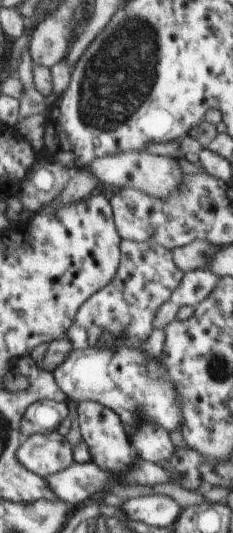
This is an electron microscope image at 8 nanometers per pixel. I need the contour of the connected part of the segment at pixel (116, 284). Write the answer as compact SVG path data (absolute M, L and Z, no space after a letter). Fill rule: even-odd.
M122 239L120 244L120 265L115 278L99 292L90 296L77 311L73 324L66 332L72 348L83 350L87 347L129 347L139 349L149 338L154 329L153 319L163 303L166 303L173 291L179 286L184 272L177 268L172 257L172 251L158 244L135 242Z

